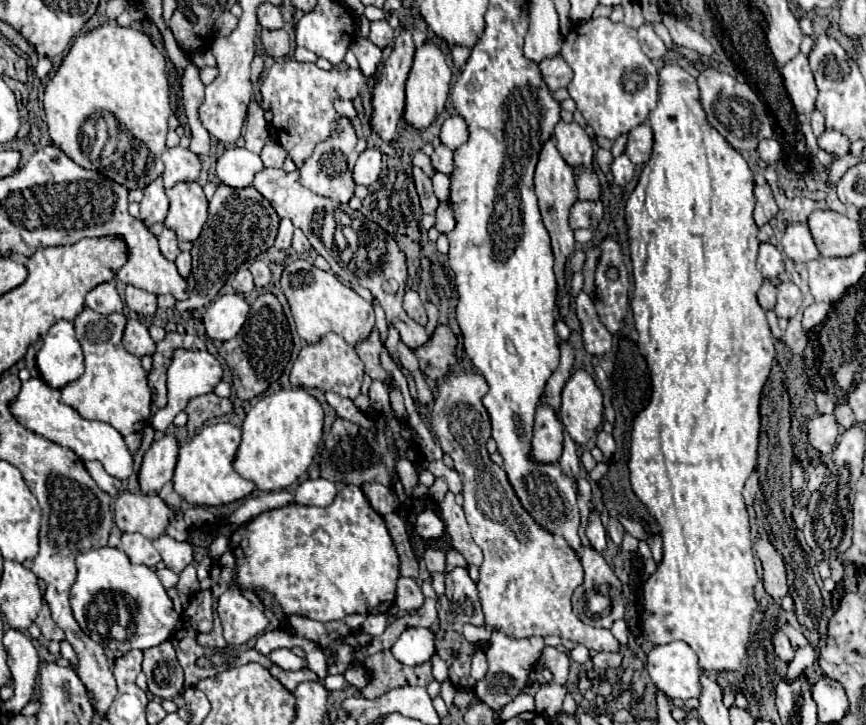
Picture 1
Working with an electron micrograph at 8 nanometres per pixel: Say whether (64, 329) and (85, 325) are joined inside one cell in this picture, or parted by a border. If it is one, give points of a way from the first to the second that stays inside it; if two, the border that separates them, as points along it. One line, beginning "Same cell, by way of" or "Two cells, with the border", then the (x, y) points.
Two cells, with the border (60, 391), (70, 382), (79, 380), (79, 377), (82, 377), (85, 372), (84, 353), (76, 338), (73, 322)

